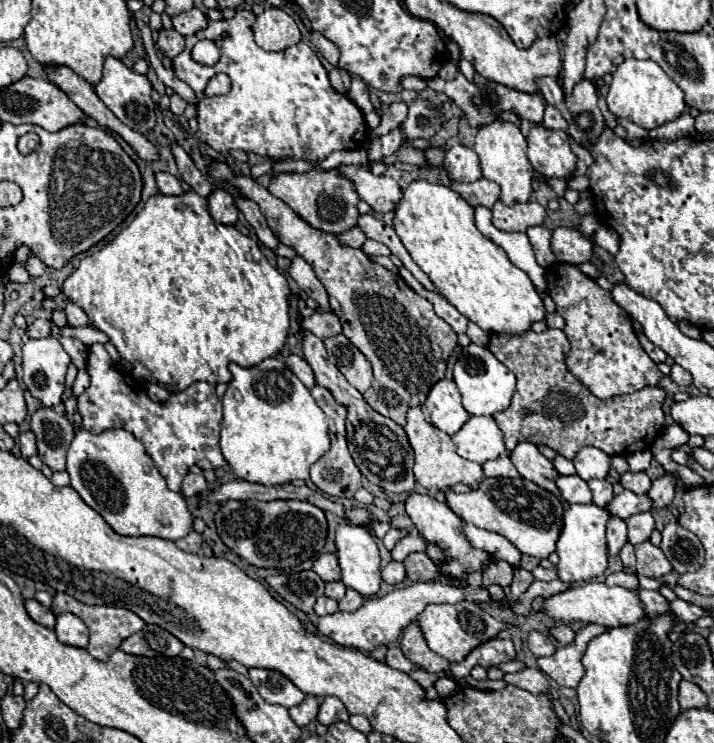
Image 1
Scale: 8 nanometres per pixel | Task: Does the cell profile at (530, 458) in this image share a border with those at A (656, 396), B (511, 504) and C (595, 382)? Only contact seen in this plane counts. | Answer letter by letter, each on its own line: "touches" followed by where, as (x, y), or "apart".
A: touches (524, 441)
B: touches (540, 487)
C: apart

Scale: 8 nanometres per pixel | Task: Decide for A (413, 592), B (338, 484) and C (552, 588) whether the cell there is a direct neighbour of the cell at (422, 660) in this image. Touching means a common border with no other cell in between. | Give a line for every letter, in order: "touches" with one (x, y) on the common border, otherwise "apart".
A: touches (404, 627)
B: apart
C: apart

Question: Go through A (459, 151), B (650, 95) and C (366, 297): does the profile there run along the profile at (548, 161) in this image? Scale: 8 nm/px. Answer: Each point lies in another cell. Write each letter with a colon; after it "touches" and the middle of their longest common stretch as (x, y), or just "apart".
A: apart
B: apart
C: apart

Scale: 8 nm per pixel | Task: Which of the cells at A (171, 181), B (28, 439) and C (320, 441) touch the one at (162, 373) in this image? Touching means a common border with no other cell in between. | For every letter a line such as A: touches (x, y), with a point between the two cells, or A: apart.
A: touches (171, 195)
B: apart
C: touches (246, 367)

